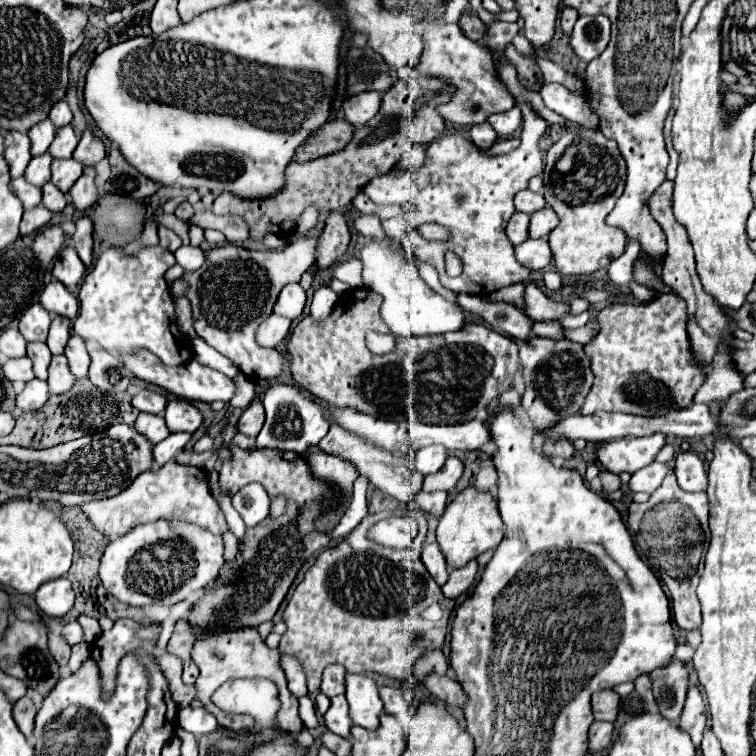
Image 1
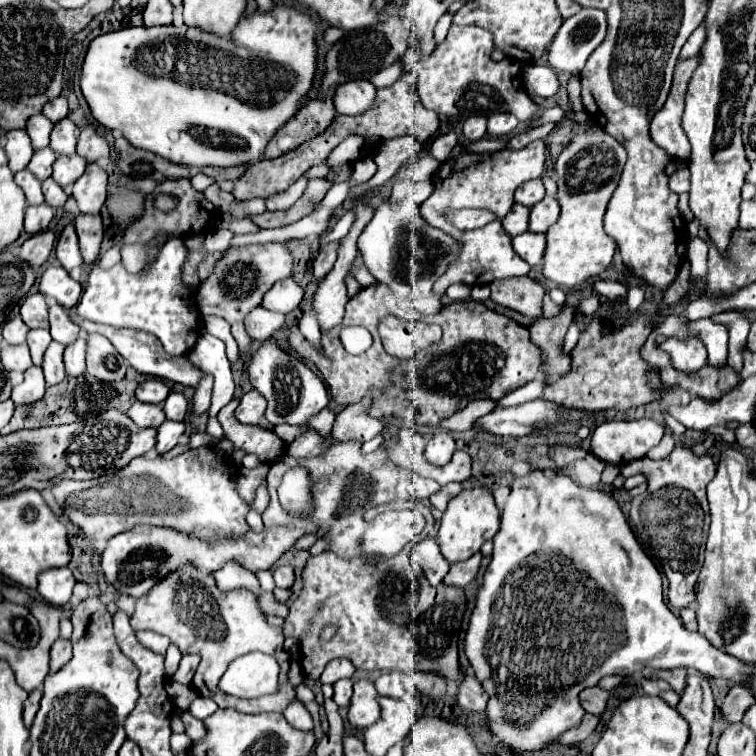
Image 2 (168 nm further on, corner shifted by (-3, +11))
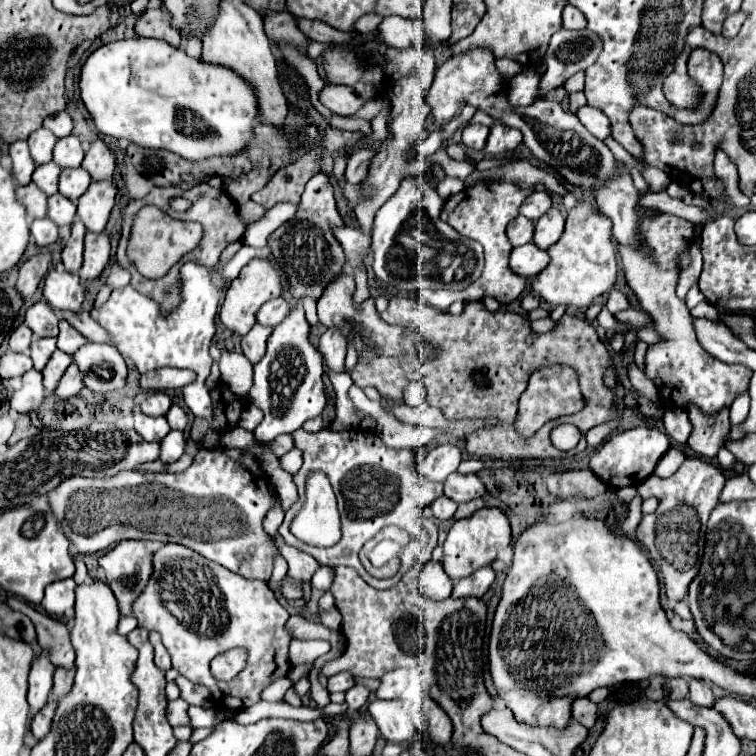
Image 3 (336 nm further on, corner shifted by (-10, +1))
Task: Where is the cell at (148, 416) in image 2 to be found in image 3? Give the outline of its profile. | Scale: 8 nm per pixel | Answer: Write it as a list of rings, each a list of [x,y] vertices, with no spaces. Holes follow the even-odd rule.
[[[142,411],[134,413],[134,429],[146,439],[146,441],[160,441],[170,431],[170,425],[164,417],[148,417]]]

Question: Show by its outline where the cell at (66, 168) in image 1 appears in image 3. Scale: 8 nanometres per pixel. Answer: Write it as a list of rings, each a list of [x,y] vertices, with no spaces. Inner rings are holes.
[[[78,167],[78,169],[64,169],[60,173],[60,193],[66,195],[70,201],[76,201],[88,189],[90,181],[92,181],[90,173],[82,171],[82,167]]]

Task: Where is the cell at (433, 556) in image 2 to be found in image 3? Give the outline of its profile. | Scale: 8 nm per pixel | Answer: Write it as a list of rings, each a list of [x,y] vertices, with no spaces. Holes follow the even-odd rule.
[[[428,561],[418,575],[418,591],[430,599],[448,599],[452,593],[452,579],[442,569],[440,561]]]

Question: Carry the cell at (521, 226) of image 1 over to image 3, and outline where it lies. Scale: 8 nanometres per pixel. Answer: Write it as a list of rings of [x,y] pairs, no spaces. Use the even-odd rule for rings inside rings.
[[[518,215],[514,221],[508,223],[508,231],[506,231],[512,247],[520,247],[532,241],[534,235],[534,223],[530,219],[526,219],[524,215]]]

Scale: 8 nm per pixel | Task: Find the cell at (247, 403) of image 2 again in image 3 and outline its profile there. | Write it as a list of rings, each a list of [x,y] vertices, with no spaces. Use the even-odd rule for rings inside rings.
[[[246,405],[246,409],[242,411],[242,415],[240,415],[240,421],[238,421],[238,425],[240,427],[244,427],[244,429],[248,429],[248,431],[254,431],[258,425],[260,425],[260,421],[262,421],[262,411],[256,407],[256,405]]]

